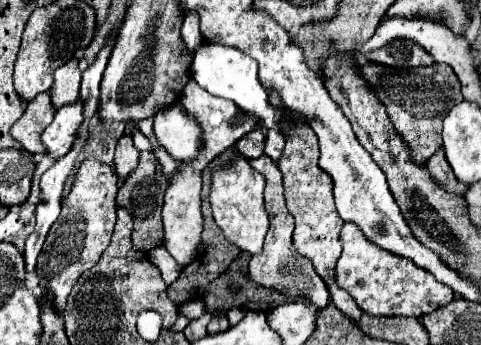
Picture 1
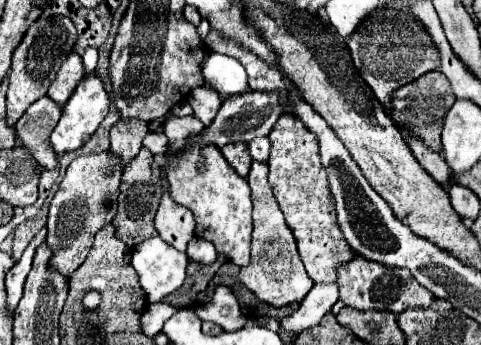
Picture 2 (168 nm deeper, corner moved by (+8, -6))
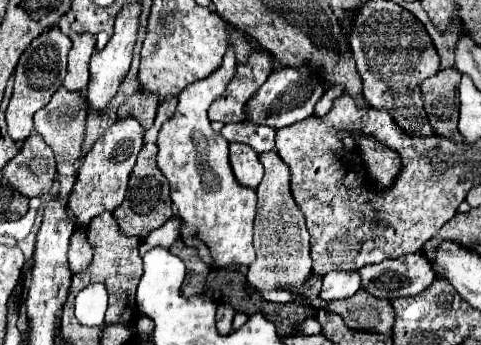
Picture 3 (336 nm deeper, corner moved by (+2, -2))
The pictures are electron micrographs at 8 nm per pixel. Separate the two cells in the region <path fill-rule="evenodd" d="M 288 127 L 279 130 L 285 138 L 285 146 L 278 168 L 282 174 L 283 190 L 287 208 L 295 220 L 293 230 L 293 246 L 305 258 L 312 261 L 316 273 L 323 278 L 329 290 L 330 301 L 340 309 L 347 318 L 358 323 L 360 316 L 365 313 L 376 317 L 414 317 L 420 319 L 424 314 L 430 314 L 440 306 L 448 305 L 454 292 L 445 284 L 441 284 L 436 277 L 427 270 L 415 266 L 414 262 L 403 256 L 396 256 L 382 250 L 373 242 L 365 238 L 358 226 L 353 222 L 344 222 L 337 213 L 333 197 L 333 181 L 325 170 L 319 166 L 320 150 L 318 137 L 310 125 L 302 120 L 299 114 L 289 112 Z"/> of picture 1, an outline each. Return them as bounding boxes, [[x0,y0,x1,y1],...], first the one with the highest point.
[[277,111,363,323],[335,222,454,319]]

